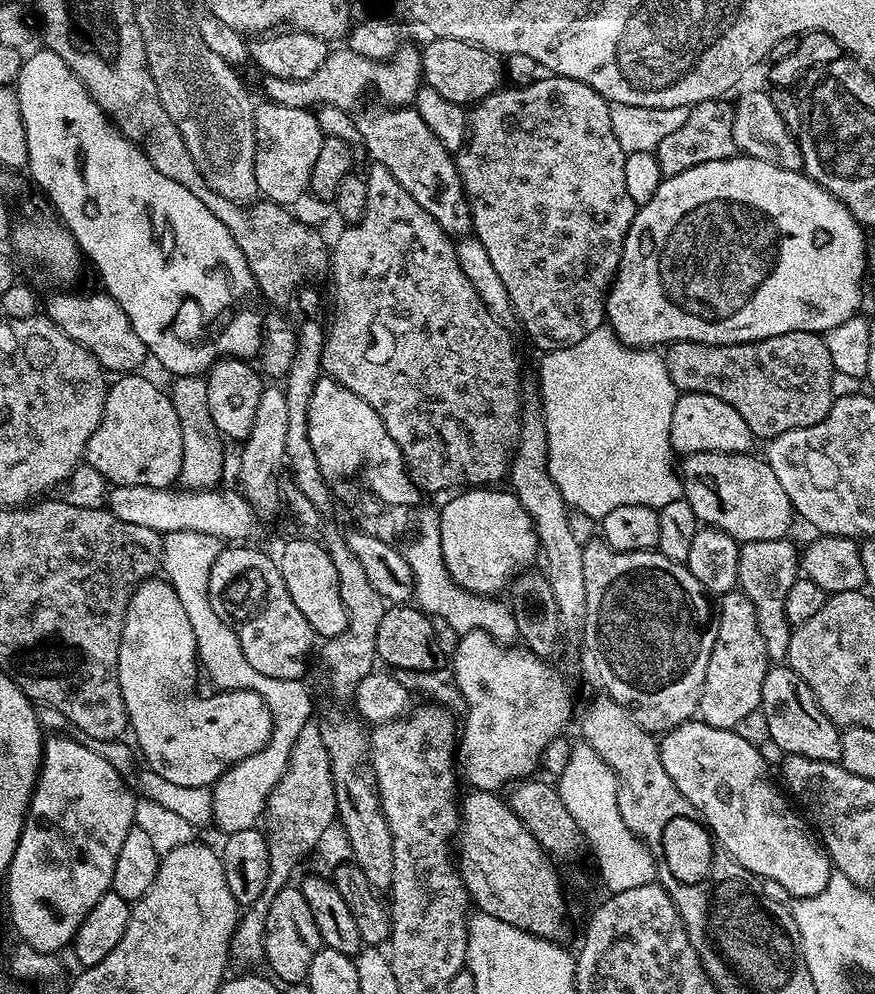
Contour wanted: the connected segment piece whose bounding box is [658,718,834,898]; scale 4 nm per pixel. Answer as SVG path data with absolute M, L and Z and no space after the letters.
M699 718L687 720L684 724L679 724L677 728L672 728L669 732L663 733L663 735L659 737L658 743L660 745L662 766L666 766L666 774L670 774L674 786L678 786L680 793L700 811L700 819L707 824L708 831L716 837L716 843L719 844L728 855L737 860L747 872L756 878L761 876L761 881L772 881L776 883L781 893L785 894L785 892L789 892L789 897L792 898L818 895L826 888L827 880L834 871L832 861L829 860L827 852L825 852L823 847L818 843L817 837L810 831L809 825L802 819L801 813L790 803L789 797L785 795L779 787L776 789L775 786L772 785L772 780L768 777L768 768L770 768L769 761L764 760L757 745L746 742L746 738L738 738L736 731L731 728L715 728L709 724L705 724L704 721Z

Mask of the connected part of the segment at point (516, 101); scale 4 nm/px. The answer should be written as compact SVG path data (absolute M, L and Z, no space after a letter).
M544 74L541 80L524 84L521 88L508 87L492 92L471 109L466 146L455 157L456 169L460 171L460 182L464 185L464 195L472 215L472 232L475 239L486 246L486 254L490 254L490 262L494 270L498 270L498 278L502 278L506 285L506 294L510 294L515 319L518 324L520 320L525 334L540 347L541 353L553 352L559 348L574 346L574 342L582 342L586 334L598 330L605 323L608 289L612 287L616 271L620 268L626 234L634 222L638 205L626 191L626 154L622 146L618 146L618 138L614 138L614 126L610 126L610 104L602 94L595 92L589 84L555 74Z

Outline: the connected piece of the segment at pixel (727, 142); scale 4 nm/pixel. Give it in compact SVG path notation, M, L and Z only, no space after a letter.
M727 99L703 100L688 109L686 122L674 134L662 138L656 147L658 166L665 176L682 174L682 170L690 170L690 166L698 166L702 162L718 162L737 155L734 142L734 107Z

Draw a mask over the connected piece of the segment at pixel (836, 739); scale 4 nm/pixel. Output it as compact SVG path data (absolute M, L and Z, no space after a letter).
M769 667L766 678L762 682L759 711L766 714L768 738L777 743L784 754L815 760L839 761L841 729L837 728L830 718L826 718L810 686L806 686L806 682L798 678L793 668Z

